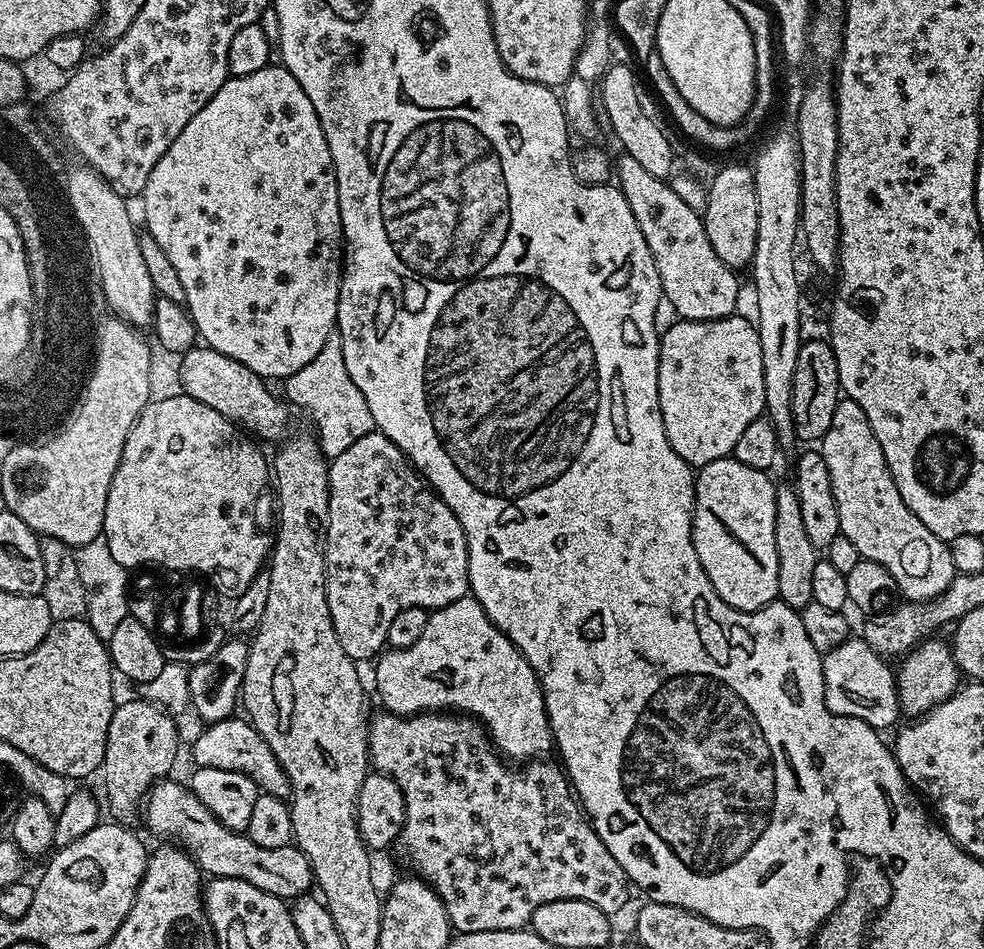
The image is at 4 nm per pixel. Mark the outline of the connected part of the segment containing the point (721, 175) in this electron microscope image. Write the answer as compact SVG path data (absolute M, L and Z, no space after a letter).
M728 164L716 172L716 177L706 188L708 205L702 219L706 226L706 238L714 246L714 254L722 258L726 266L734 270L747 269L754 258L758 242L758 198L756 197L756 173L744 164Z

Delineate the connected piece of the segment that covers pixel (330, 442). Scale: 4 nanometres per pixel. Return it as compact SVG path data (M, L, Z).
M329 340L318 355L302 370L285 377L283 381L285 399L291 404L301 404L312 416L317 428L316 434L321 451L332 459L342 454L348 446L375 429L373 415L366 403L365 395L354 384L346 369L345 358L338 342Z

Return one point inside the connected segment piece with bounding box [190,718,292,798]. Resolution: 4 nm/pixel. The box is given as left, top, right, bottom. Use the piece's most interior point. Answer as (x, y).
(231, 744)

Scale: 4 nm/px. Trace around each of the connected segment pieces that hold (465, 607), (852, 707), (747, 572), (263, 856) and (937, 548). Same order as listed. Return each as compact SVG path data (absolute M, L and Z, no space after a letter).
M471 594L458 598L458 602L450 602L450 606L435 609L429 615L422 638L418 638L414 646L381 651L375 664L376 692L392 716L407 718L418 716L421 712L441 710L467 714L484 725L496 751L509 761L527 762L547 757L553 751L554 741L540 679L514 642L510 642L510 638L494 626L486 610L482 610Z
M849 638L836 648L823 653L824 662L824 700L823 704L836 716L849 716L866 722L877 730L885 730L896 719L901 719L900 699L896 696L894 668L885 657L878 655L863 638Z
M731 455L703 465L694 476L694 550L714 590L739 612L756 612L778 597L778 550L774 542L777 485L770 477L754 466L742 466Z
M172 779L161 780L148 792L146 803L142 808L142 820L148 823L148 828L154 835L164 839L161 841L175 842L183 848L199 866L201 873L207 874L209 877L242 878L242 882L250 882L250 886L258 886L258 890L266 890L270 894L274 894L277 901L280 902L291 902L297 896L303 896L313 891L312 867L306 854L301 848L297 848L295 843L278 846L274 850L266 850L266 846L258 846L258 842L254 842L246 834L232 832L226 826L222 826L222 822L218 822L218 818L214 818L214 814L210 814L210 810L206 810L206 806L202 806L202 802L198 802L191 787L179 784Z
M841 398L836 403L834 418L830 418L830 430L826 430L824 439L819 441L818 450L824 455L826 470L830 470L830 486L838 506L840 535L850 538L850 542L858 546L863 559L878 562L878 566L886 566L886 570L890 570L890 578L894 578L905 601L923 602L941 596L958 574L950 558L948 544L930 534L930 530L926 530L926 526L922 526L919 518L912 513L910 506L902 502L902 494L898 494L898 486L886 466L886 454L882 454L882 446L878 446L878 438L874 438L874 430L870 430L870 422L866 414L862 414L862 406L858 406L858 402Z

